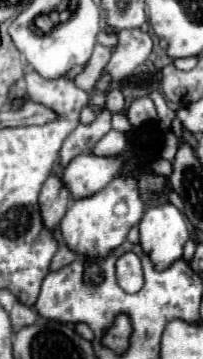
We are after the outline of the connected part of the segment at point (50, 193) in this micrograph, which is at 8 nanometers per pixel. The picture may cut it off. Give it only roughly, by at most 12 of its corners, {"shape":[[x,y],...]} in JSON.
{"shape":[[49,176],[39,194],[43,226],[55,232],[71,196],[59,176]]}

